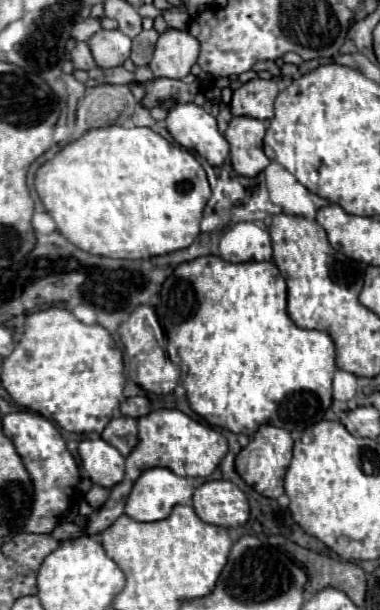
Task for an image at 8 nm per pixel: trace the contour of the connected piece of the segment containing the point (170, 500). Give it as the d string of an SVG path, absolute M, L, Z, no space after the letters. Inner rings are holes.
M149 468L127 496L125 514L137 522L157 522L169 516L173 506L187 504L193 488L169 468Z

